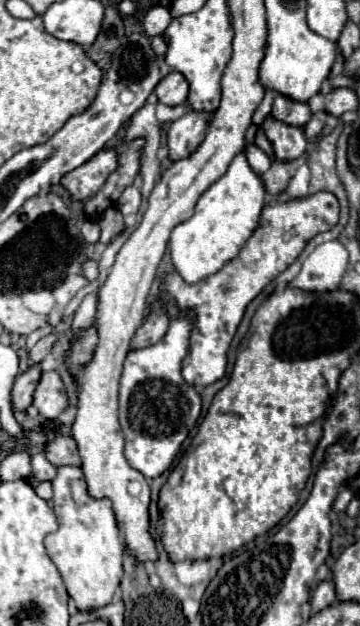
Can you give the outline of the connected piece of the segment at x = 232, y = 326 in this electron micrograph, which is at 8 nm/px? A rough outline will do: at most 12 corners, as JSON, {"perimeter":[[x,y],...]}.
{"perimeter":[[331,193],[265,207],[237,259],[161,291],[195,309],[183,377],[225,375],[245,307],[339,221]]}

